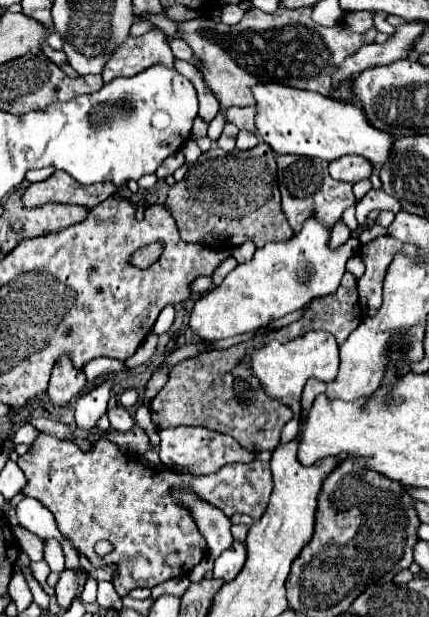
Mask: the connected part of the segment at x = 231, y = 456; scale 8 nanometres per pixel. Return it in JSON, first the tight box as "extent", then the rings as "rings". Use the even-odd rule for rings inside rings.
{"extent":[159,426,255,474],"rings":[[[177,426],[177,428],[165,428],[161,434],[161,446],[159,446],[159,458],[161,462],[175,472],[191,472],[191,474],[211,474],[223,468],[231,462],[253,462],[255,454],[247,452],[235,442],[235,438],[225,434],[215,434],[207,428],[191,428],[191,426]]]}

